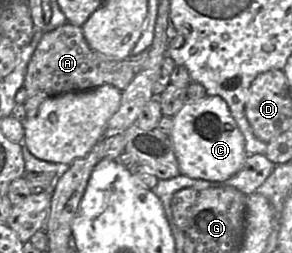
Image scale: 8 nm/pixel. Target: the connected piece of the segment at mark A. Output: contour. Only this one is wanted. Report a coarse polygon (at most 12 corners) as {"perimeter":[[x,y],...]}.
{"perimeter":[[67,22],[43,35],[23,85],[27,116],[44,99],[111,84],[123,91],[148,57],[89,46]]}

